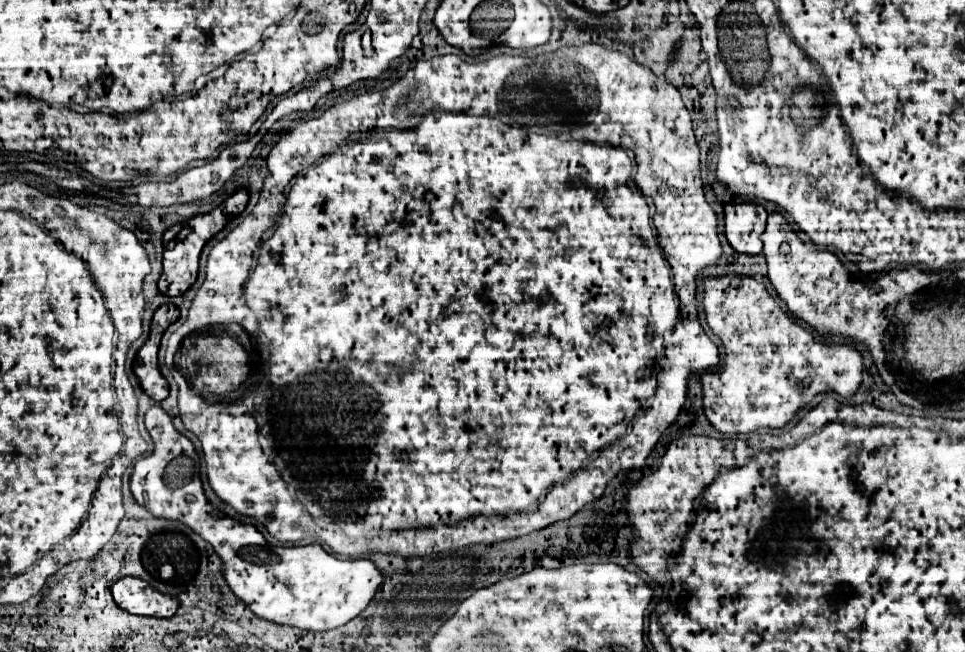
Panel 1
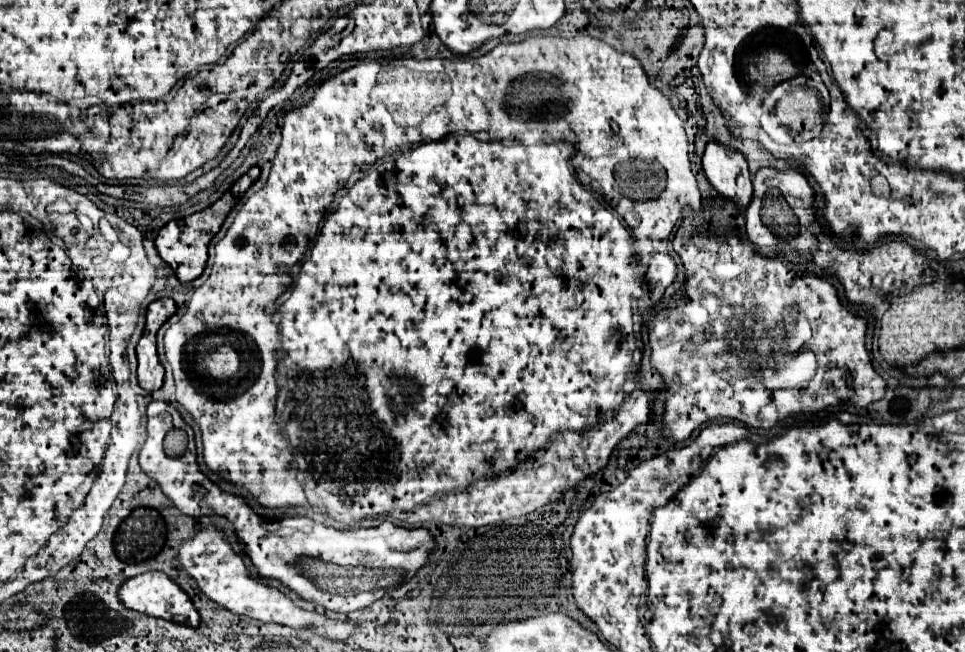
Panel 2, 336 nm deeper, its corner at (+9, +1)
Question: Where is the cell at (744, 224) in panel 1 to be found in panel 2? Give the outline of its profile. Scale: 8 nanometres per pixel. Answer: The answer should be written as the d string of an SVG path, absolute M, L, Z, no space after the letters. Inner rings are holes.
M710 141L704 151L702 167L710 185L744 213L752 199L752 181L744 155Z

